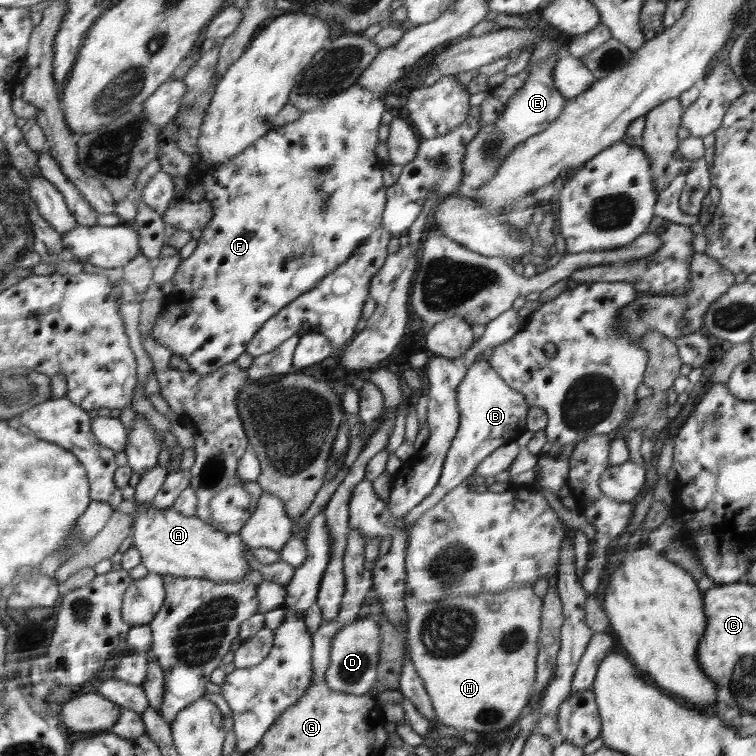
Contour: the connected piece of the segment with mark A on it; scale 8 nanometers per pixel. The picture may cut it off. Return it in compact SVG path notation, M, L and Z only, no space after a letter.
M136 501L128 544L136 546L142 552L145 566L150 572L185 577L208 577L218 582L240 581L246 577L246 571L251 568L245 558L248 547L242 542L239 532L228 534L202 517L183 514L175 507L161 510L155 502L140 504Z

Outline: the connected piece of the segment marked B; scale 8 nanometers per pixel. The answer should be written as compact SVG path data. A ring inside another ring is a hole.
M479 358L467 370L466 376L456 388L456 405L460 412L459 428L448 449L444 470L429 499L407 513L406 525L414 523L414 519L418 519L422 513L438 503L456 485L466 482L466 478L471 476L476 465L494 449L516 443L527 432L527 414L530 406L520 392L506 385L506 382L490 367L488 361Z

